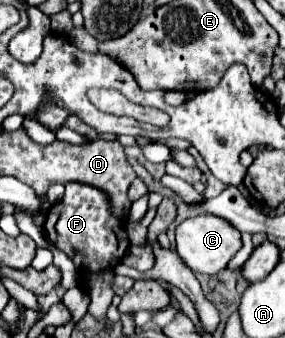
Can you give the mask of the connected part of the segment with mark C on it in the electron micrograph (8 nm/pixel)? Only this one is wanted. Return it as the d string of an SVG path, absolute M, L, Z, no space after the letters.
M198 214L194 218L184 220L176 228L176 250L184 260L184 264L194 272L202 272L202 274L220 272L222 268L226 268L230 258L240 250L240 246L242 246L240 232L234 226L230 226L230 222L226 222L224 218L212 214Z

